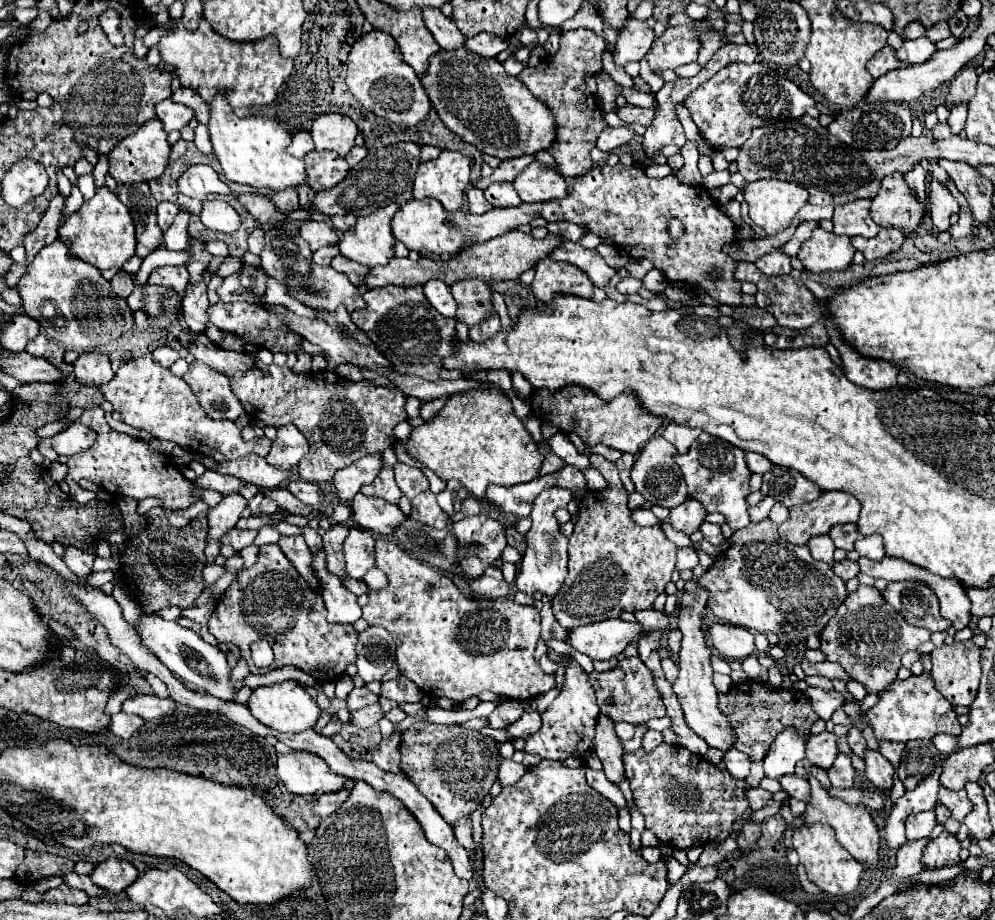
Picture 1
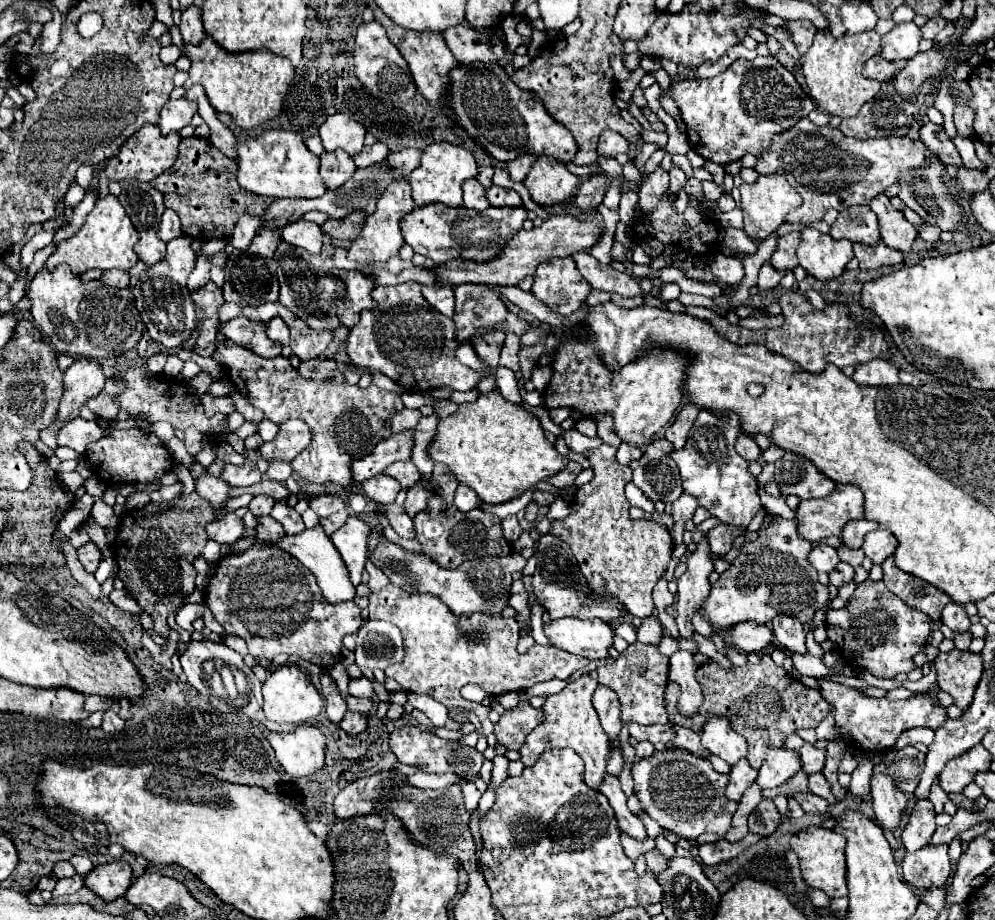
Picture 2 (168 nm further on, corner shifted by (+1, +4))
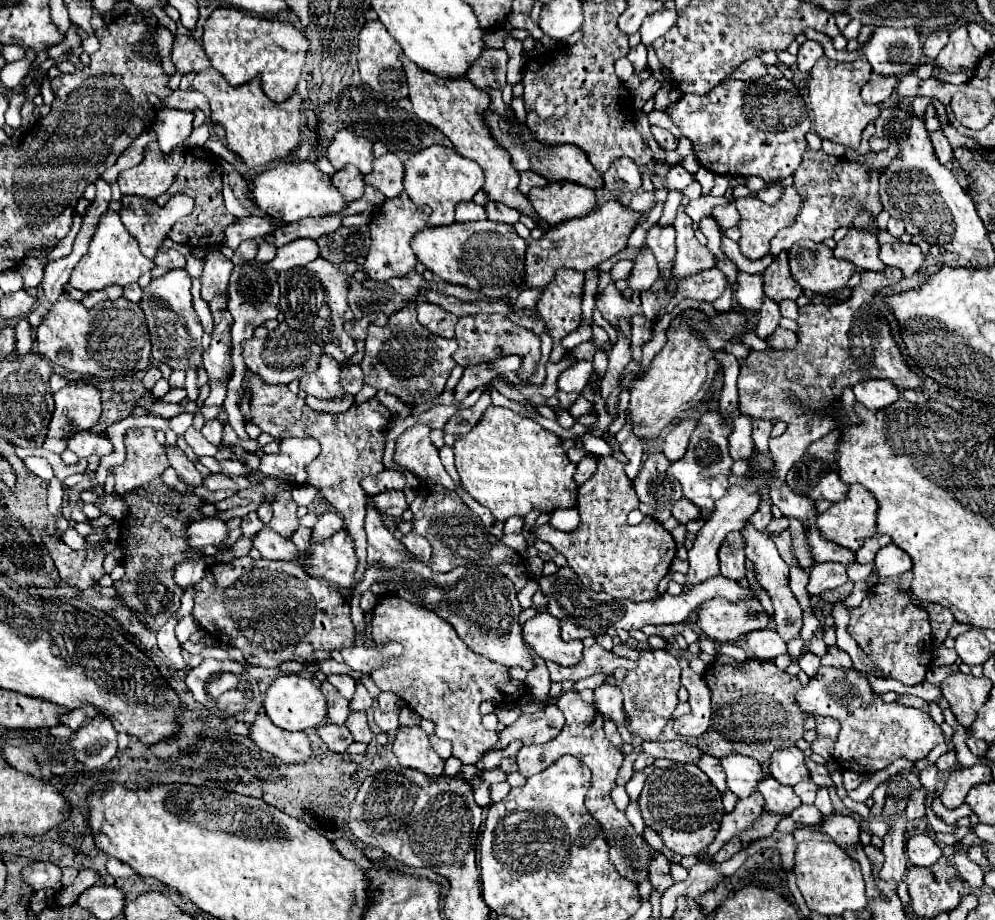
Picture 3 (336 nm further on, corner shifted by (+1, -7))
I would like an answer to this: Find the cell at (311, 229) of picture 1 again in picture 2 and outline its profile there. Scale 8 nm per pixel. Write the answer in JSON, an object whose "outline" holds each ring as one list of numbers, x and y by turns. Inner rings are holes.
{"outline":[[296,221,282,229,282,239,294,247,302,247,310,253,320,253,324,235,320,233,320,227,310,221]]}

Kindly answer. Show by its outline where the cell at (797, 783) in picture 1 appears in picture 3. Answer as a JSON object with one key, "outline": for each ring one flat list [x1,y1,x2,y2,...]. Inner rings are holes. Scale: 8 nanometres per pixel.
{"outline":[[832,812,830,816,822,816,820,820,822,832,826,832,840,848,848,848,860,842,860,826,852,816,844,816]]}

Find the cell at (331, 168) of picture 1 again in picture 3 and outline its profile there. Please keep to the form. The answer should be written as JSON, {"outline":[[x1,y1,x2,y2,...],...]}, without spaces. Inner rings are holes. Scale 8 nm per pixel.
{"outline":[[346,166,342,170,338,170,332,176,332,184,336,186,336,190,344,196,346,202,358,200,362,196,364,190,364,178,362,172,358,172,354,166]]}

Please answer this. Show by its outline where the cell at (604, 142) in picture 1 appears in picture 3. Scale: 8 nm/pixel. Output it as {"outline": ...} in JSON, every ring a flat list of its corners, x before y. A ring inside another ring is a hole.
{"outline":[[620,158,610,164,608,172,604,174,604,184,608,190,636,192,642,186,642,174,632,160]]}

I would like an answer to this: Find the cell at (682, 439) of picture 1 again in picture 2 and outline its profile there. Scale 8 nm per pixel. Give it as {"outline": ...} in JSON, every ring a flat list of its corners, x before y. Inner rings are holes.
{"outline":[[686,403,680,409,680,413,676,415,676,419,672,421,672,425,664,431,664,439,668,439,676,449,684,447,684,443,688,439,688,431,690,431,690,427,694,425,694,421,698,417,698,411,700,411,698,405]]}

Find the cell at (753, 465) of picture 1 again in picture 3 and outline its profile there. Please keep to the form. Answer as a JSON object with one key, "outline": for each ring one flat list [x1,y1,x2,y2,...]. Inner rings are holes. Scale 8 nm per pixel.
{"outline":[[740,416,734,422,734,432,730,434,730,456,734,460,748,460,754,452,754,442,752,442,752,420,748,416]]}

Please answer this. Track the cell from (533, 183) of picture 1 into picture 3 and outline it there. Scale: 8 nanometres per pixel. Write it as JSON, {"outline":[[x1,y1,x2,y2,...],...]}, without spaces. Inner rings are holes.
{"outline":[[572,182,546,184,542,188,532,188,528,194,540,220,548,224,560,224,570,218,586,216,596,206,596,196,592,188,584,188]]}

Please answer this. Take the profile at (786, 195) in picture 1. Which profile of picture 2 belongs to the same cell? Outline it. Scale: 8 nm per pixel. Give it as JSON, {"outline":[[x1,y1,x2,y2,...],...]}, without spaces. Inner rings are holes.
{"outline":[[760,175,754,185,742,183,740,185,740,209,744,213,744,233,752,239,766,239,774,229,778,229,784,223,784,217,790,209,796,209,802,205,800,193,784,181,784,177,772,177,772,175]]}

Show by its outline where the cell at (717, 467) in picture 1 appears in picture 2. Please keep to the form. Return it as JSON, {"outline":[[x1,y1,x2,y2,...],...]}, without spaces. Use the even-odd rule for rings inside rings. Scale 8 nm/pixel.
{"outline":[[702,409,688,433,686,445,674,451,672,459,680,469,684,493,694,495,698,505,708,509,710,515,722,523,748,527,754,515,762,509,762,503,756,493,756,477,752,477,748,471,748,461,742,459,734,449,738,429,740,423,736,413,720,417,708,409]]}

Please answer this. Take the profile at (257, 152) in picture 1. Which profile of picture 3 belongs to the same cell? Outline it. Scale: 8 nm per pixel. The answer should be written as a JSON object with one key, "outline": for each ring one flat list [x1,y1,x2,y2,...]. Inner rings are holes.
{"outline":[[278,160,272,168,264,170,252,180,252,196,260,210,266,214,284,220,296,222,306,216,324,216,330,212,340,212,346,202,338,190,332,190,330,176,320,172,310,160,304,162,286,162]]}

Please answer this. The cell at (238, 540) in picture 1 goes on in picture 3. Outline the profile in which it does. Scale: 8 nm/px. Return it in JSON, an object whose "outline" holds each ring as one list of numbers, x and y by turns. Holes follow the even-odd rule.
{"outline":[[204,518,200,522,194,522,188,526,188,542,194,548,202,548,202,546,218,546,228,538,228,526,224,520,218,518]]}

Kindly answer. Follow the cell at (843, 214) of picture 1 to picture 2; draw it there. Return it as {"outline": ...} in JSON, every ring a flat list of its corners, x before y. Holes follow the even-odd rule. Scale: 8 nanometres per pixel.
{"outline":[[868,205,846,209,838,215,830,235,832,239,848,239,852,243,876,245,880,241,880,233,876,229,876,213]]}

